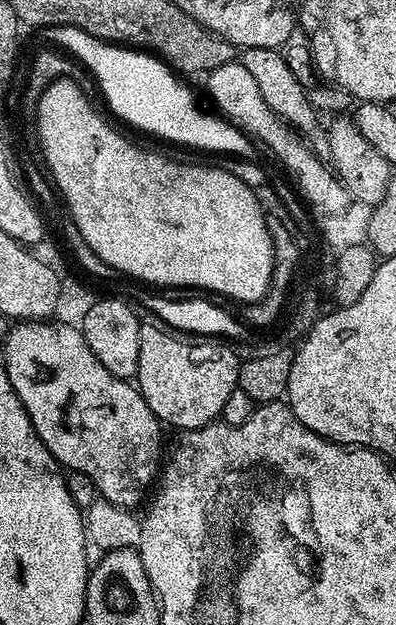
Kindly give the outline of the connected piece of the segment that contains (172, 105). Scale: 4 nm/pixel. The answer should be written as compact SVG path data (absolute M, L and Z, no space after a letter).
M48 27L41 29L40 36L68 50L71 57L76 56L96 78L111 110L130 125L182 146L218 152L220 156L239 159L256 156L257 147L253 139L221 115L208 114L196 108L191 92L179 84L177 75L159 57L96 39L78 27Z

